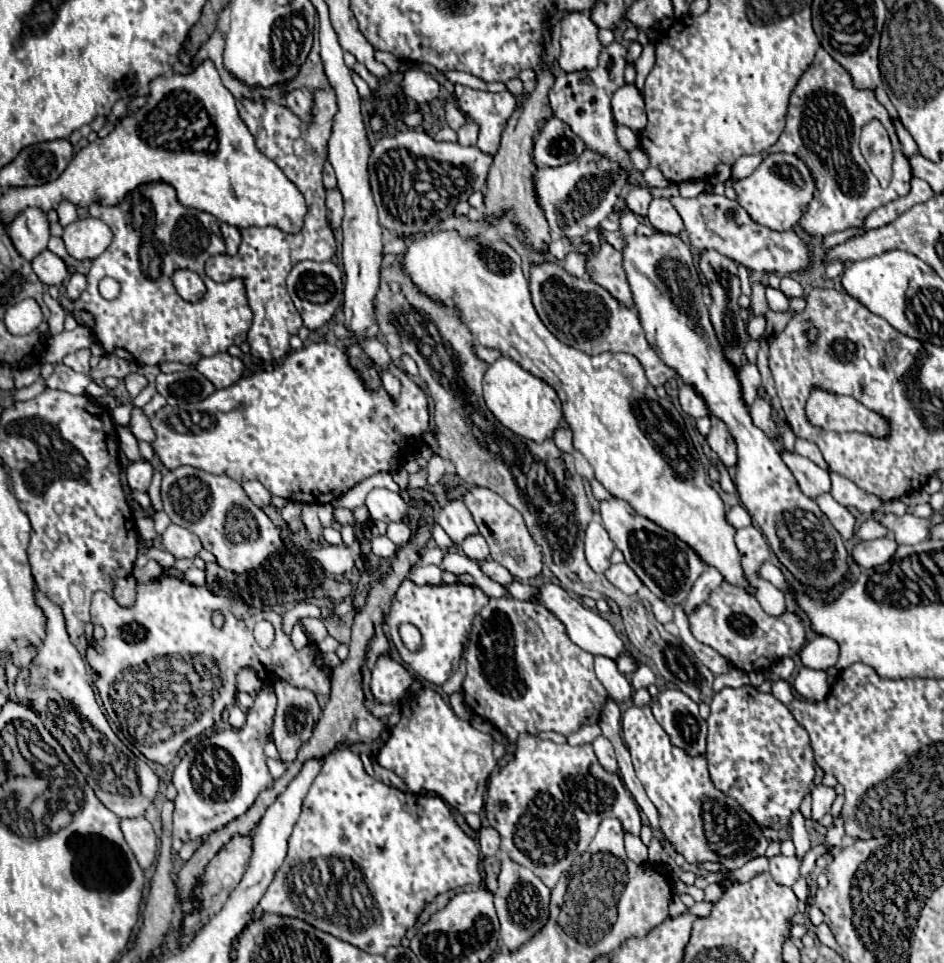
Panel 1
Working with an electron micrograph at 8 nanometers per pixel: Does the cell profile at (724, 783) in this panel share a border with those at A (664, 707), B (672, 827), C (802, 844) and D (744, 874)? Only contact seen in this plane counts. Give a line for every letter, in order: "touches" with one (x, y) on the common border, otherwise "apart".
A: touches (706, 736)
B: touches (729, 796)
C: touches (791, 817)
D: apart

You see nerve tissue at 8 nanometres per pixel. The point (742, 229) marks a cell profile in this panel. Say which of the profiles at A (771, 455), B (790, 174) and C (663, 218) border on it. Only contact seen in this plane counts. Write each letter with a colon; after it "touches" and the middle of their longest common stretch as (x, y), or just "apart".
A: touches (689, 244)
B: touches (759, 222)
C: touches (677, 212)

